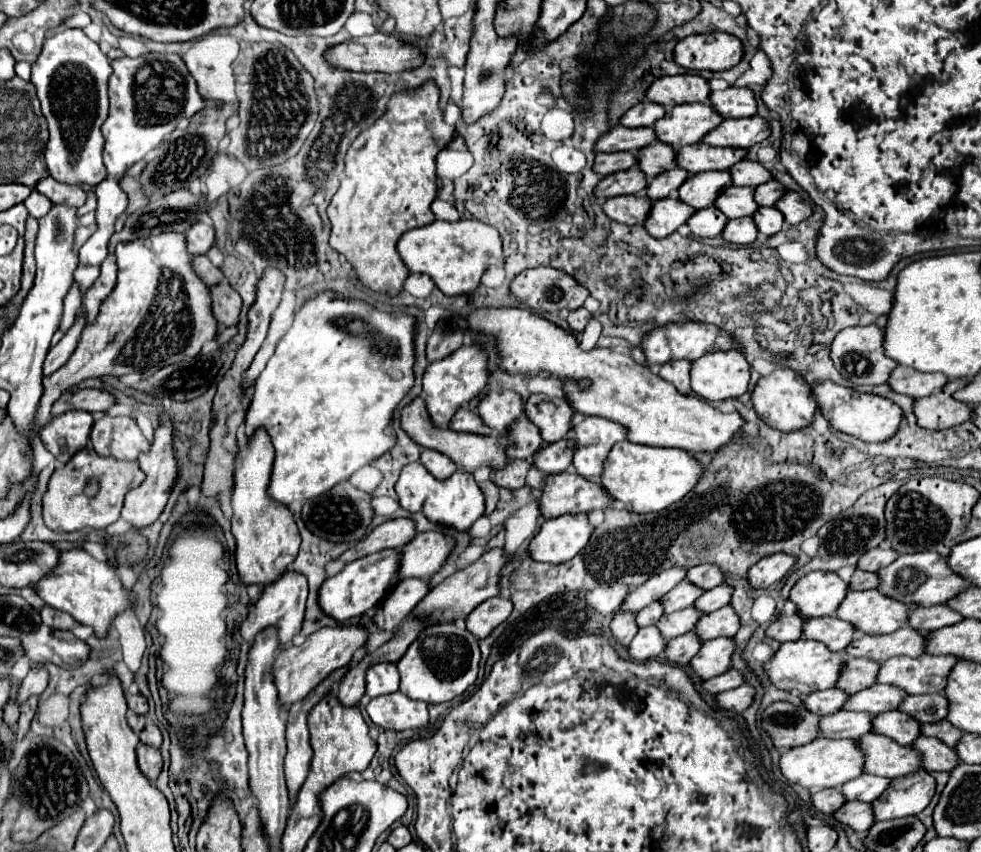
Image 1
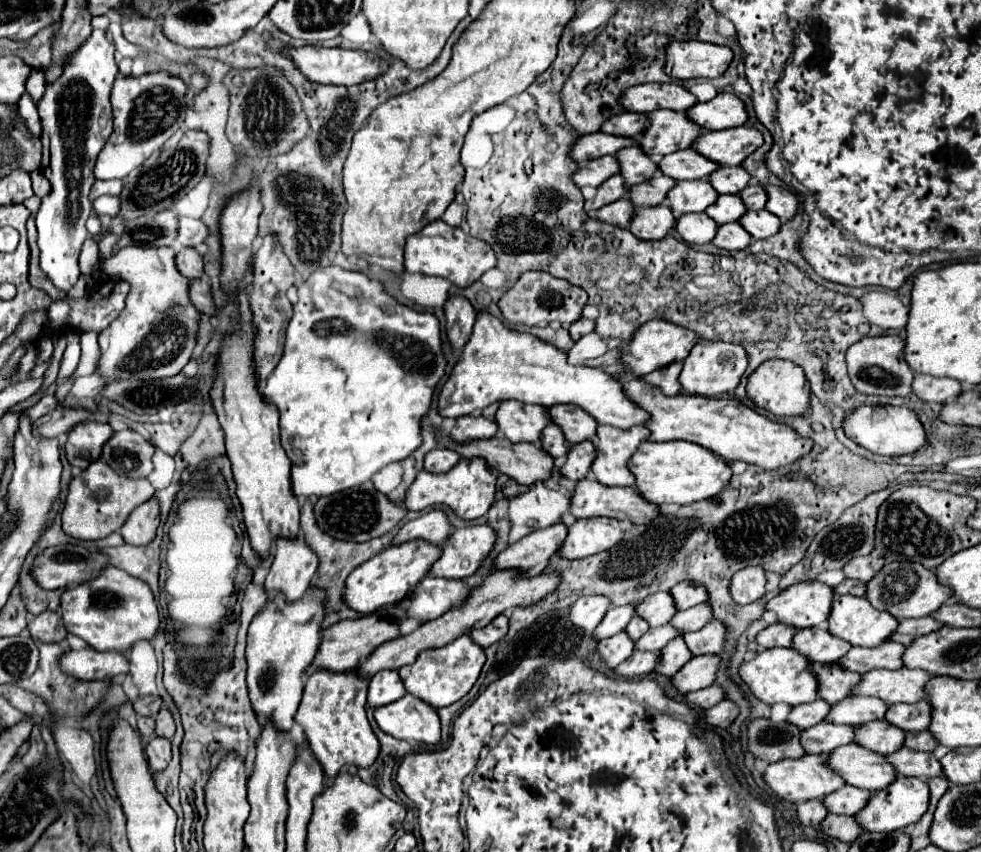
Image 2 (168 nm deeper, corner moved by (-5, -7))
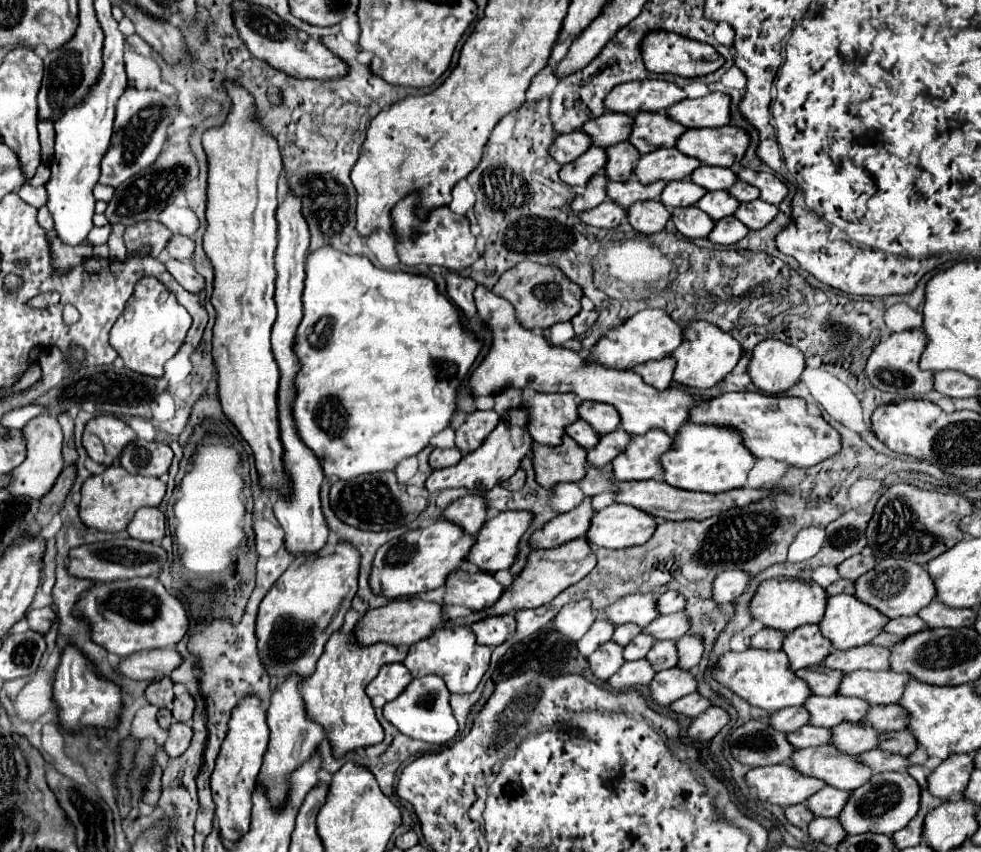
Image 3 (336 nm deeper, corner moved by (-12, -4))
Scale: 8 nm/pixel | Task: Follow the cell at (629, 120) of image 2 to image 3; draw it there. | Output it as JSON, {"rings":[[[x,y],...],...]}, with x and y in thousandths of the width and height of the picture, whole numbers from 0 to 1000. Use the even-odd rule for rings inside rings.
{"rings":[[[618,130],[618,135],[612,135],[610,140],[601,140],[601,144],[593,147],[593,154],[603,158],[601,168],[608,173],[622,173],[628,168],[634,168],[642,161],[644,137],[634,133]]]}

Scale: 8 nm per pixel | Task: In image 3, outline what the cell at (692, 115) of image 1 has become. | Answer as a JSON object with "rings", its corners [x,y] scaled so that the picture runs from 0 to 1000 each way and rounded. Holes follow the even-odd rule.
{"rings":[[[652,130],[646,135],[642,168],[656,182],[673,173],[687,173],[689,163],[695,158],[695,147],[679,137],[677,130],[659,133]]]}

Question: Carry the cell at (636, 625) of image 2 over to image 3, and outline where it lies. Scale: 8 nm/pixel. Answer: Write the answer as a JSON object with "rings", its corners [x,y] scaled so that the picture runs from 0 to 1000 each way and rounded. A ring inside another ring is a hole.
{"rings":[[[638,731],[638,734],[630,734],[626,738],[626,745],[624,745],[624,752],[628,752],[630,757],[638,757],[642,755],[642,750],[646,750],[654,738],[650,734],[644,734],[644,731]]]}

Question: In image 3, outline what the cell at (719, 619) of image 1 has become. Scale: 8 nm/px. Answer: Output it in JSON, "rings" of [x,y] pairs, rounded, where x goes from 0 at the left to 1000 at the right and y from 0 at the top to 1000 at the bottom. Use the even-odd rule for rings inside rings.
{"rings":[[[699,745],[695,750],[689,752],[689,762],[691,762],[691,781],[693,785],[705,785],[714,778],[714,771],[718,766],[716,759],[716,750],[709,745]]]}

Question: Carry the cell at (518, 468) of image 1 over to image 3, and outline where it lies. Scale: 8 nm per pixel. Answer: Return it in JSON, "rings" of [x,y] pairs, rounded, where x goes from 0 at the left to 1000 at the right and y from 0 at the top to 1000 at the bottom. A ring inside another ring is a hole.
{"rings":[[[528,550],[528,553],[518,562],[518,565],[514,565],[514,572],[516,572],[516,574],[520,574],[520,576],[528,576],[528,574],[532,574],[534,562],[536,562],[534,550]]]}

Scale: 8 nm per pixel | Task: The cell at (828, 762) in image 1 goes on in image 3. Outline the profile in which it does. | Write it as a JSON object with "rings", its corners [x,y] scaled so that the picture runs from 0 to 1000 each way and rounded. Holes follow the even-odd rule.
{"rings":[[[805,898],[769,900],[760,907],[760,921],[775,940],[783,940],[795,947],[820,942],[826,933],[842,924],[836,914],[820,912]]]}

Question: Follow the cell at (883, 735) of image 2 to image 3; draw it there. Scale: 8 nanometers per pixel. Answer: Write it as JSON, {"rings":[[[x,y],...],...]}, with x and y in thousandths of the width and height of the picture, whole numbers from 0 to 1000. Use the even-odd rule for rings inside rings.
{"rings":[[[856,849],[848,853],[848,874],[864,886],[877,886],[895,877],[895,858],[883,849]]]}

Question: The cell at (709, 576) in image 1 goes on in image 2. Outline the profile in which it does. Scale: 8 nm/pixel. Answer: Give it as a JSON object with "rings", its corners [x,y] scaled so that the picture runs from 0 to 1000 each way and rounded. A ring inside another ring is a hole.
{"rings":[[[692,683],[690,688],[686,688],[684,695],[690,716],[700,716],[715,707],[721,707],[721,692],[717,692],[717,688],[708,688],[708,683]]]}

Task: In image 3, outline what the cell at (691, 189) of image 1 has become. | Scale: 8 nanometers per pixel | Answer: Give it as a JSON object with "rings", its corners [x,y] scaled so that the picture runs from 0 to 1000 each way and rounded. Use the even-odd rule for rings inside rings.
{"rings":[[[697,210],[697,212],[683,212],[675,229],[673,229],[673,236],[679,241],[679,243],[701,243],[701,241],[709,241],[709,236],[720,227],[720,222],[707,217],[705,212]]]}

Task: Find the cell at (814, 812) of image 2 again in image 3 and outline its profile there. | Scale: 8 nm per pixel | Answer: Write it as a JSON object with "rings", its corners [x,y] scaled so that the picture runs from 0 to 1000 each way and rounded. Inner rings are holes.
{"rings":[[[818,942],[818,945],[805,945],[799,950],[799,957],[803,961],[803,966],[807,966],[809,971],[815,971],[815,973],[822,973],[824,966],[830,961],[830,957],[826,957],[824,947]]]}

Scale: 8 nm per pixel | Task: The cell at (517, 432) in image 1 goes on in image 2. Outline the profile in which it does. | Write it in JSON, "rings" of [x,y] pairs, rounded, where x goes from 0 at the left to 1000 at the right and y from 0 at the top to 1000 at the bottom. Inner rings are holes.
{"rings":[[[566,498],[558,500],[558,505],[554,505],[554,509],[551,509],[551,523],[554,523],[554,528],[558,528],[558,533],[562,533],[564,538],[576,535],[578,528],[580,528],[580,523],[578,523],[572,505],[570,505]]]}

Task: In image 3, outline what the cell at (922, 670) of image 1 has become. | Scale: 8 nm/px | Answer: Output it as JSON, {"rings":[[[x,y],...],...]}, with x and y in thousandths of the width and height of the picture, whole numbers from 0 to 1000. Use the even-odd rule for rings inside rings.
{"rings":[[[871,788],[854,806],[856,816],[881,820],[887,827],[915,825],[928,792],[911,788]]]}

